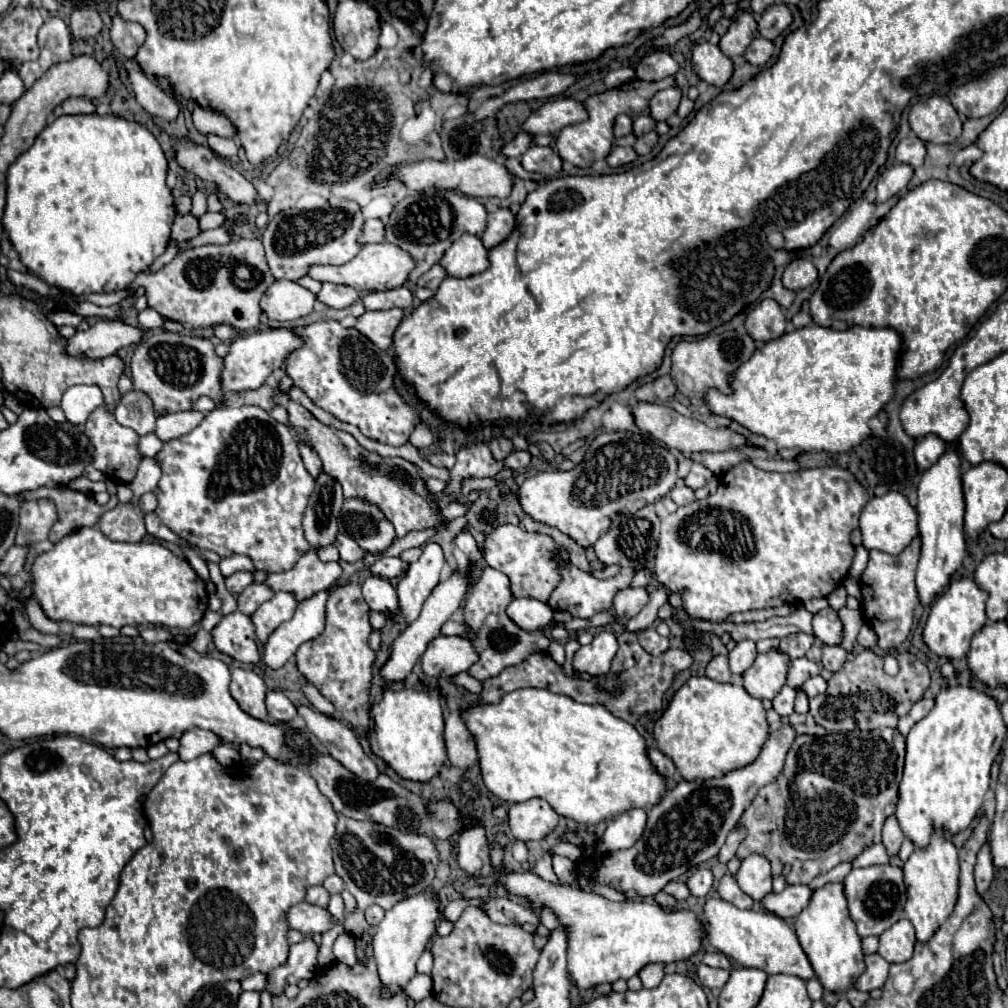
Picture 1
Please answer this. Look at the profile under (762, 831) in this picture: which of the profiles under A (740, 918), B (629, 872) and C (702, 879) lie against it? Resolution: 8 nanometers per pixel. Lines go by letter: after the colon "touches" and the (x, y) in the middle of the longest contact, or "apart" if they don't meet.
A: apart
B: touches (767, 783)
C: apart

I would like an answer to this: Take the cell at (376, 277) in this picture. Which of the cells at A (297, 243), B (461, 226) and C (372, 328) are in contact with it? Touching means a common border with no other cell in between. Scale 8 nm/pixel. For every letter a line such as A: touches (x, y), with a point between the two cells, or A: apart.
A: touches (335, 265)
B: touches (405, 251)
C: apart

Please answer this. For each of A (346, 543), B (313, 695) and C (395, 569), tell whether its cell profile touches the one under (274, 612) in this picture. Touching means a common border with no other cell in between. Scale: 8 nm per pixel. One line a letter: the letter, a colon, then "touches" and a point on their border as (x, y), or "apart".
A: apart
B: apart
C: apart

